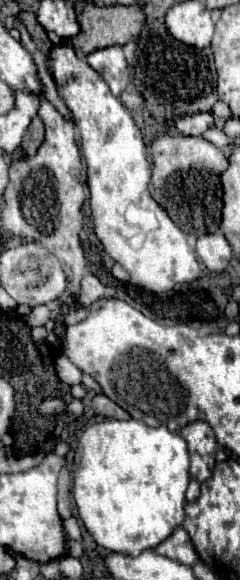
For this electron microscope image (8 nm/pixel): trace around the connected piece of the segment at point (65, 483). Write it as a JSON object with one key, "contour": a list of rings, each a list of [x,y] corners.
{"contour":[[[64,467],[58,479],[58,513],[62,519],[72,517],[72,501],[70,501],[70,473]]]}

